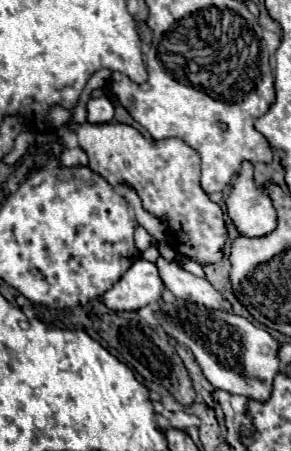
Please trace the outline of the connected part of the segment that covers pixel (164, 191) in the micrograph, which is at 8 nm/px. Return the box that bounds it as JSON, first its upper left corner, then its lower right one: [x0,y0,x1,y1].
[68,123,226,265]

